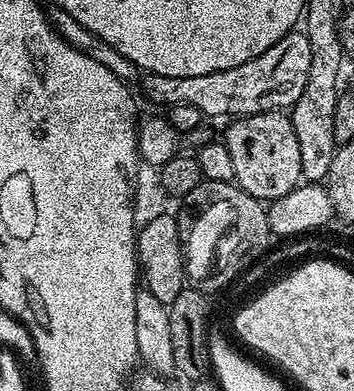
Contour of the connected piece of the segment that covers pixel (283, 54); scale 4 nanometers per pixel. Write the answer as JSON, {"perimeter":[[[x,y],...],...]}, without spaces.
{"perimeter":[[[294,31],[282,38],[281,41],[270,46],[260,57],[245,61],[243,65],[233,66],[231,69],[218,70],[217,73],[205,73],[196,77],[165,77],[151,75],[147,83],[147,95],[161,107],[173,104],[196,105],[205,117],[238,117],[240,115],[256,115],[258,112],[286,110],[296,103],[308,80],[309,64],[312,53],[304,32]]]}

